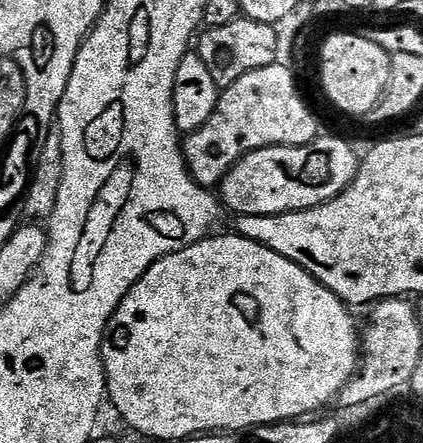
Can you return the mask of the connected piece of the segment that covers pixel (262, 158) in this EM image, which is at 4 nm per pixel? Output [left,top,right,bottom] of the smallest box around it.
[218,134,361,216]

